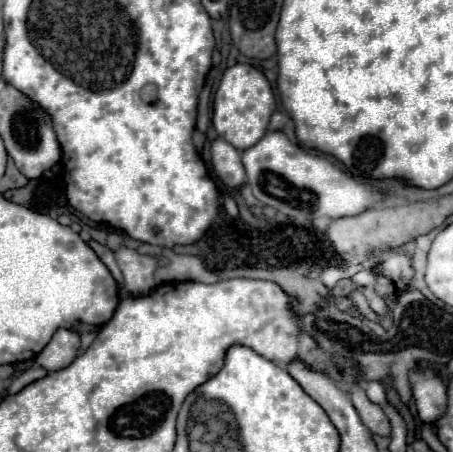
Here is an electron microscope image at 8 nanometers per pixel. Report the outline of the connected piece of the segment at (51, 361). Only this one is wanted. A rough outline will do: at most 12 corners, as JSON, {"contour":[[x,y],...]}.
{"contour":[[58,330],[36,356],[48,372],[72,364],[80,338],[72,330]]}

